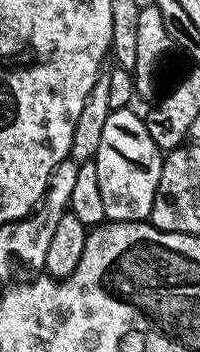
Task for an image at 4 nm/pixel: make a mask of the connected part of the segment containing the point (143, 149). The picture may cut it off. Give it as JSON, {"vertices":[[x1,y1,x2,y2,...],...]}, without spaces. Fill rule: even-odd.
{"vertices":[[127,107,110,112,104,123,100,147,92,162,100,183,106,221,147,220,156,199,156,187,160,183,163,150,152,143,152,135,148,135,145,120,139,114,137,117,132,110]]}

